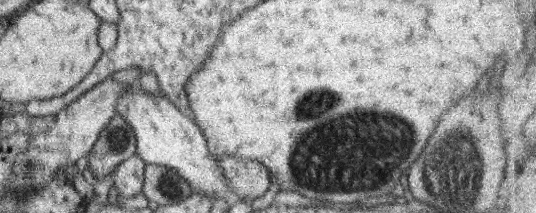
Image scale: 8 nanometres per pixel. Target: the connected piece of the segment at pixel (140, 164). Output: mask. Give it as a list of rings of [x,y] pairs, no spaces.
[[[136,154],[116,166],[112,176],[119,197],[132,197],[141,192],[145,169],[146,163]]]

